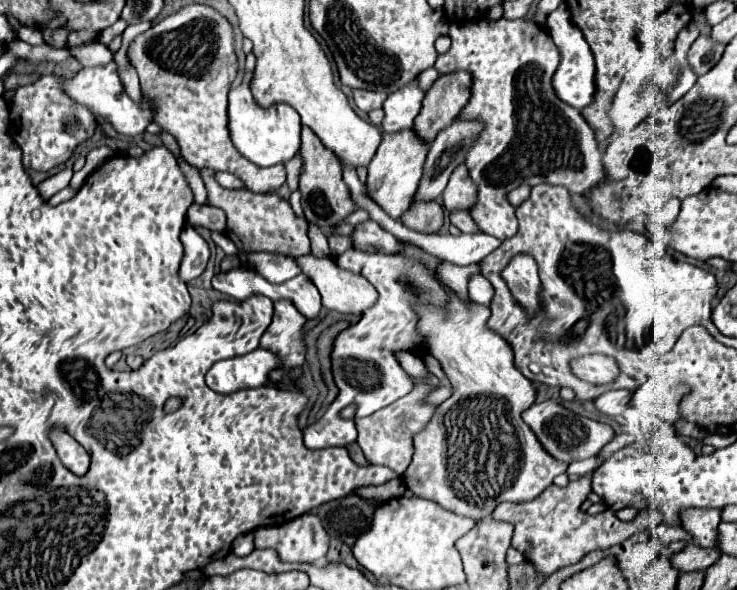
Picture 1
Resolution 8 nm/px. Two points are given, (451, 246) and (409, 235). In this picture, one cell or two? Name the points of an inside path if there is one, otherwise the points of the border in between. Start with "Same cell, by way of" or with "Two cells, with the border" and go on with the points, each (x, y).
Same cell, by way of (430, 243)

